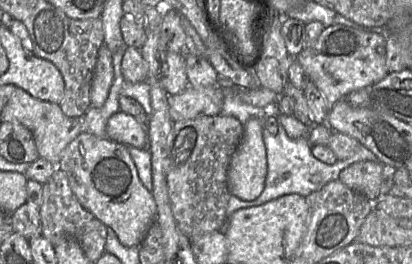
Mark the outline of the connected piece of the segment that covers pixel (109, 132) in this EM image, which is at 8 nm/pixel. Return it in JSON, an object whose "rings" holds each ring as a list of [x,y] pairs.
{"rings":[[[124,112],[113,114],[106,125],[106,137],[112,141],[136,148],[148,148],[149,138],[146,125]]]}

